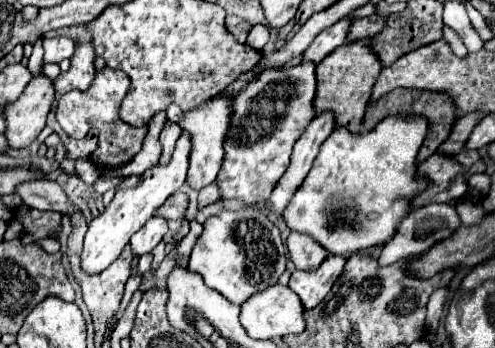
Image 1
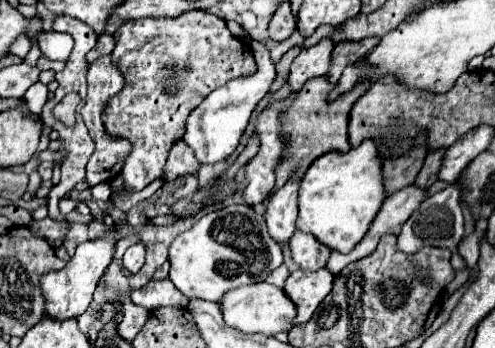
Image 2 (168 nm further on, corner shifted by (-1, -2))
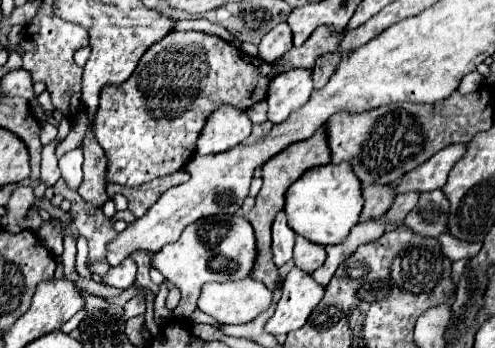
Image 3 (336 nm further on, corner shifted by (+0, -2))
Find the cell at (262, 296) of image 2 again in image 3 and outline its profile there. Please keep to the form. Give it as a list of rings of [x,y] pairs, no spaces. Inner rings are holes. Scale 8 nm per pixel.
[[[243,278],[223,284],[203,284],[197,306],[219,324],[245,324],[267,310],[271,300],[273,294],[265,284],[255,282],[253,278]]]

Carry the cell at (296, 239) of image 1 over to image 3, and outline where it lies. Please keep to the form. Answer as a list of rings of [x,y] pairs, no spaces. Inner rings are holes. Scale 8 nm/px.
[[[297,236],[297,242],[295,242],[295,256],[293,256],[293,262],[299,270],[303,272],[313,272],[317,270],[327,258],[327,252],[323,250],[323,246],[319,244],[313,244],[309,240],[305,240],[303,236]]]

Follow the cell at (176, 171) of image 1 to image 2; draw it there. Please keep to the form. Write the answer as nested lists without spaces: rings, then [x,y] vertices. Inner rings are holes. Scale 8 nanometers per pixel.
[[[112,224],[112,228],[108,228],[102,238],[82,242],[76,248],[76,254],[70,258],[70,262],[60,272],[48,272],[46,276],[42,276],[42,292],[46,298],[46,316],[62,320],[62,318],[80,316],[88,308],[100,276],[110,266],[110,262],[116,254],[116,234],[120,232],[122,226],[124,224]]]

